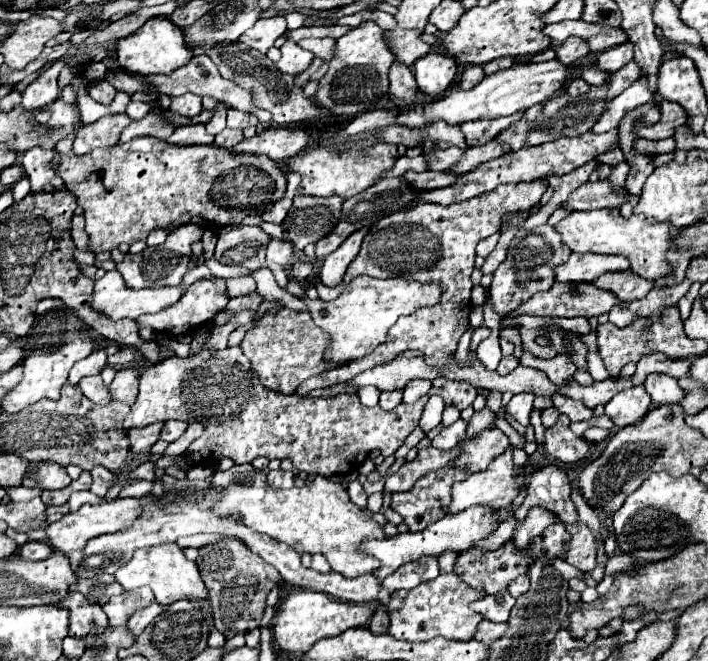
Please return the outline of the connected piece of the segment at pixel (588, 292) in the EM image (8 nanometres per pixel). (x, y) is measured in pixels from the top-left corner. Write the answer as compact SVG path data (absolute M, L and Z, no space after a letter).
M555 283L549 291L533 295L525 305L519 305L513 313L507 313L505 317L519 317L519 315L541 315L541 317L599 317L603 313L609 313L613 305L619 305L621 301L603 289L597 289L591 283Z

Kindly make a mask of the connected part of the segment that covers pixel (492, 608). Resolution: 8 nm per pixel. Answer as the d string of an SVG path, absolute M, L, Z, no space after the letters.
M505 591L491 597L483 597L481 601L473 603L473 611L481 613L483 619L493 623L503 623L509 619L509 611L515 605L515 599Z

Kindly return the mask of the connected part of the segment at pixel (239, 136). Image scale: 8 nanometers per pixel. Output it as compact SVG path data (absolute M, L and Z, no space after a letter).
M225 129L215 137L215 143L219 147L233 147L237 145L237 141L243 141L243 131L241 129Z

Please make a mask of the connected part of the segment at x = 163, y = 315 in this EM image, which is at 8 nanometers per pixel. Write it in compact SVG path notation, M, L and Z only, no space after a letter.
M199 279L185 291L185 297L181 297L181 301L177 301L177 305L169 305L169 309L161 309L161 313L141 315L137 319L137 325L139 327L153 327L155 331L167 333L171 337L177 337L177 335L183 335L183 333L193 333L195 327L209 323L227 305L229 299L225 295L225 283L221 279L217 279L217 281Z

